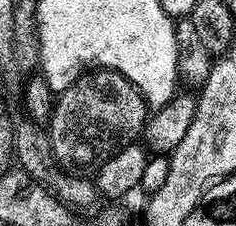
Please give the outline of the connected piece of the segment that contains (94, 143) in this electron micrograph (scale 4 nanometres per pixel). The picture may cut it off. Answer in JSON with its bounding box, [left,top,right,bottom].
[47,68,149,169]

